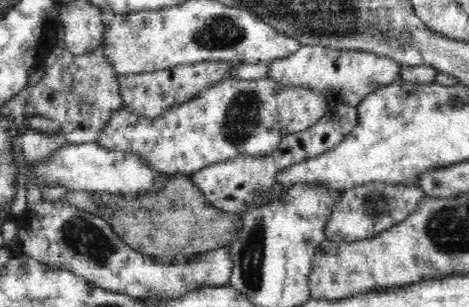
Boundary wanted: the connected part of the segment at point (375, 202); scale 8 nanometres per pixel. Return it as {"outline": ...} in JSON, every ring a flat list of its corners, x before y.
{"outline":[[380,181,347,189,335,202,327,220,326,239,335,244,372,238,411,215,425,196,425,192,415,185,391,185]]}

